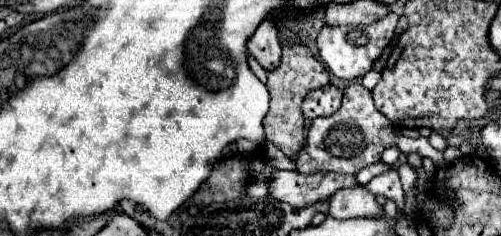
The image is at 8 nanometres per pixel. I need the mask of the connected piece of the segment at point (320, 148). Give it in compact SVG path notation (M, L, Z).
M353 82L343 90L343 104L341 108L327 116L327 118L315 118L309 128L307 144L297 156L297 170L303 174L313 174L313 172L341 172L341 174L357 174L361 168L379 162L381 152L387 146L397 144L403 154L409 152L419 152L421 156L427 156L435 162L439 168L439 160L443 158L443 152L435 150L427 138L407 138L407 136L397 136L395 126L375 108L371 92L363 88L361 82Z

